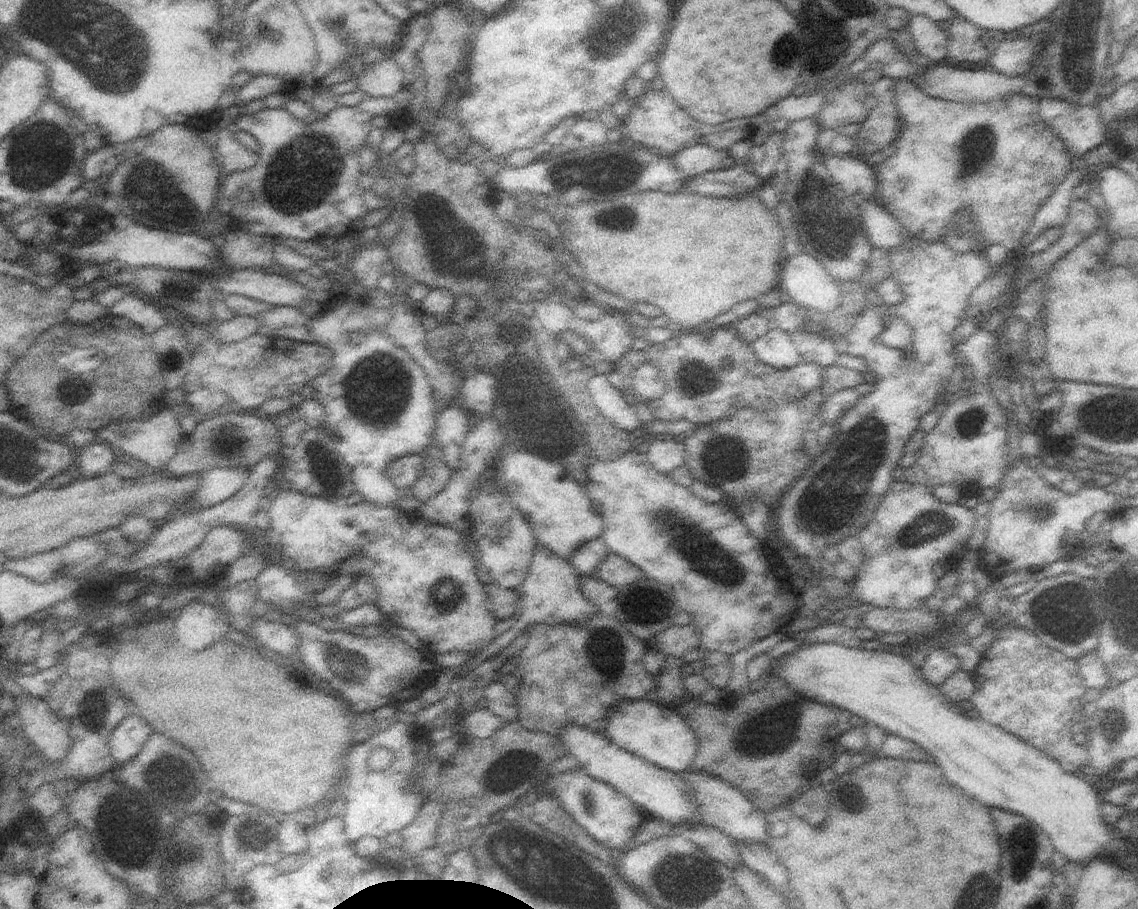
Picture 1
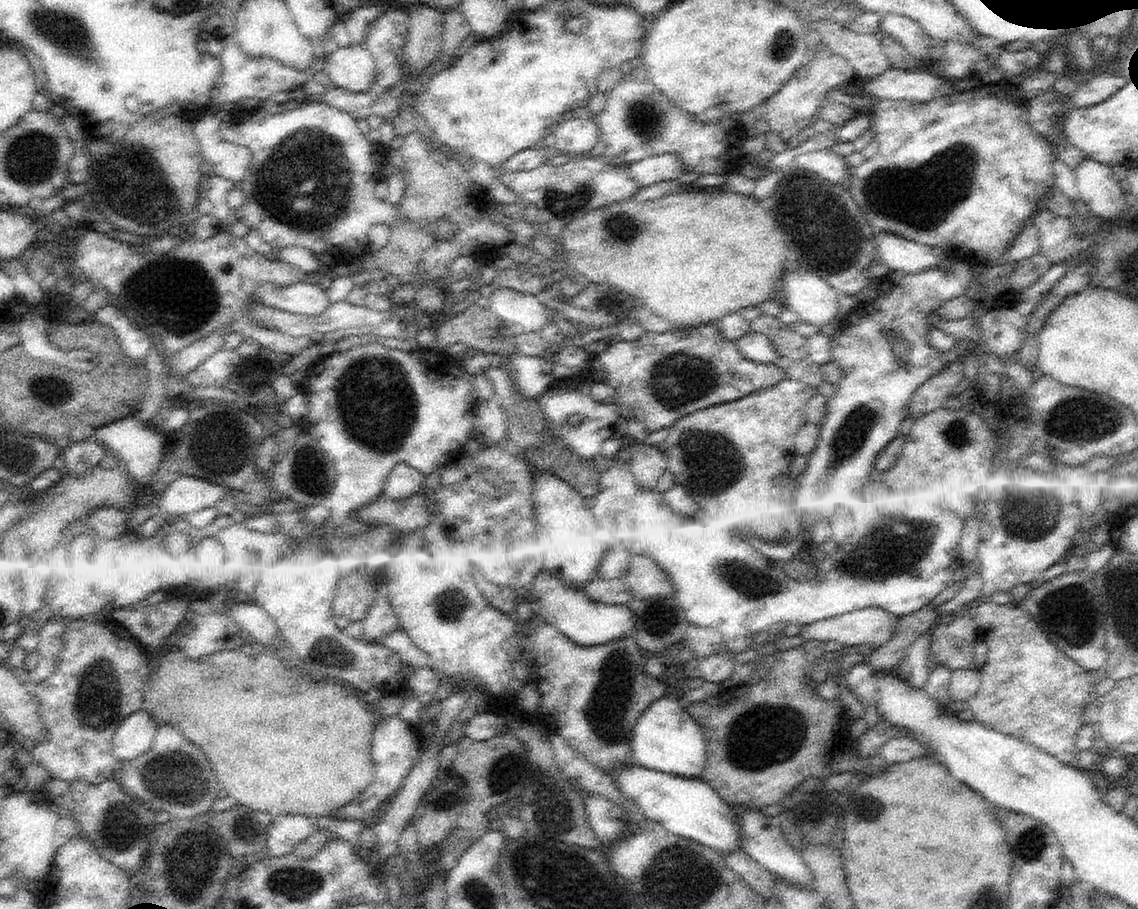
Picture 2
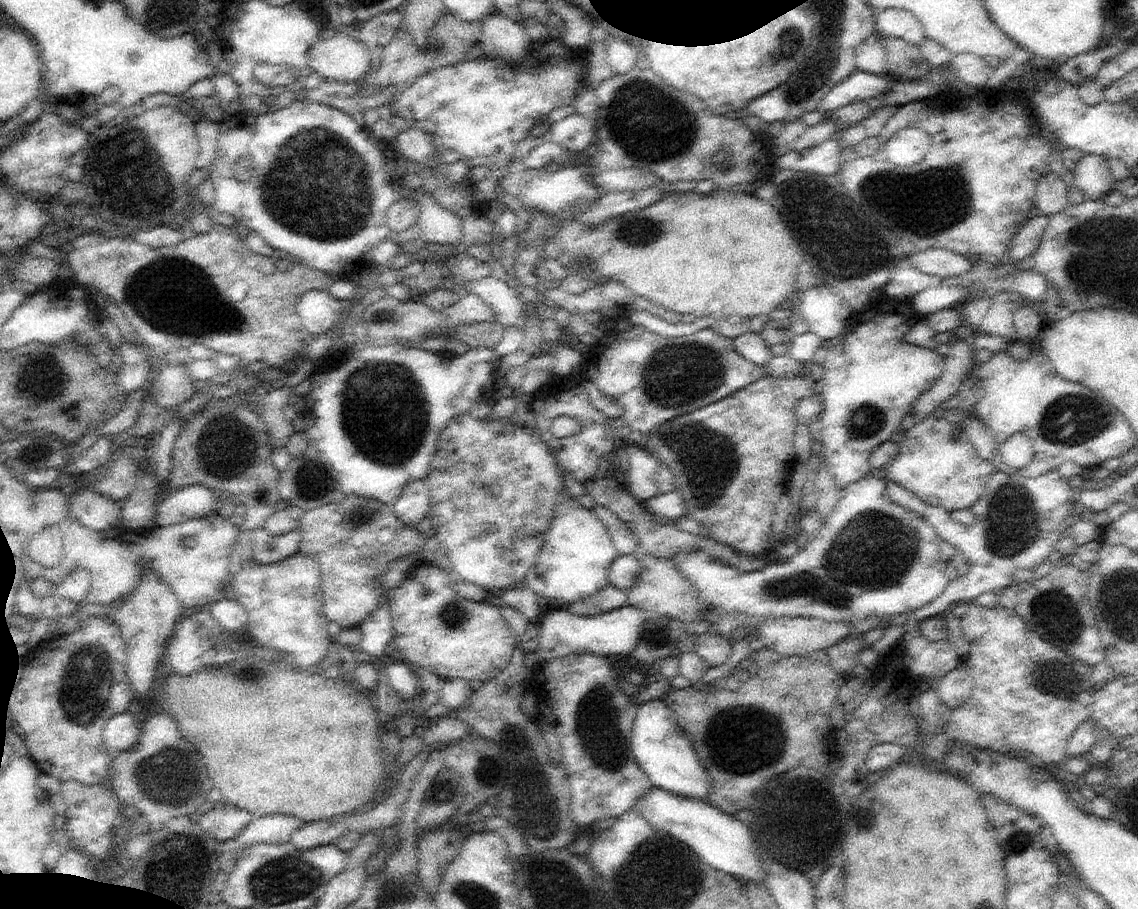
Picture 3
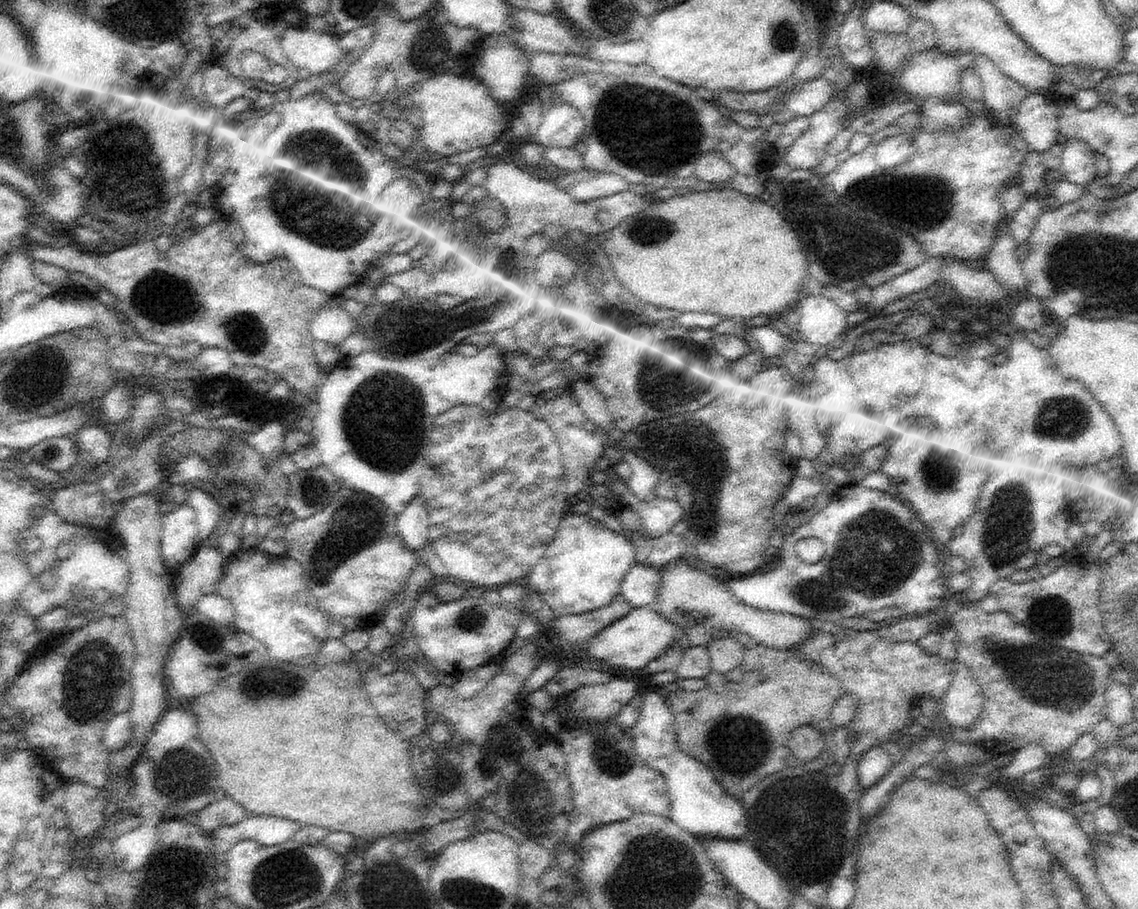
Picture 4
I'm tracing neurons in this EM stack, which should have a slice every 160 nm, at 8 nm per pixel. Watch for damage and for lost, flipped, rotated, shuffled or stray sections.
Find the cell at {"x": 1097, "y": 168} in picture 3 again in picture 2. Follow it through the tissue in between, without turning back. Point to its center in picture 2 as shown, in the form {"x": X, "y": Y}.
{"x": 1099, "y": 189}

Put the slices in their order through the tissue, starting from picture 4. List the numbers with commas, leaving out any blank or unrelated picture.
4, 3, 2, 1

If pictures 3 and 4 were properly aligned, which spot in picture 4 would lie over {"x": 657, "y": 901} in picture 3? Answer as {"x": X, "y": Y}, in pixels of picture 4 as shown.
{"x": 663, "y": 903}

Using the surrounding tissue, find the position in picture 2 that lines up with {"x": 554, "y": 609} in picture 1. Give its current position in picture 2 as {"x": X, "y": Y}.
{"x": 562, "y": 608}

